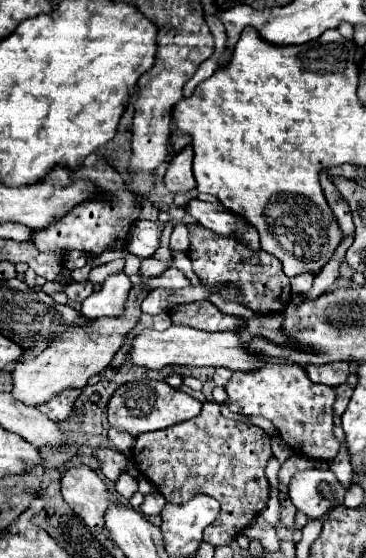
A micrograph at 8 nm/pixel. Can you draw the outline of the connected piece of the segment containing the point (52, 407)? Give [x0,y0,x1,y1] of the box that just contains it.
[39,389,81,421]

